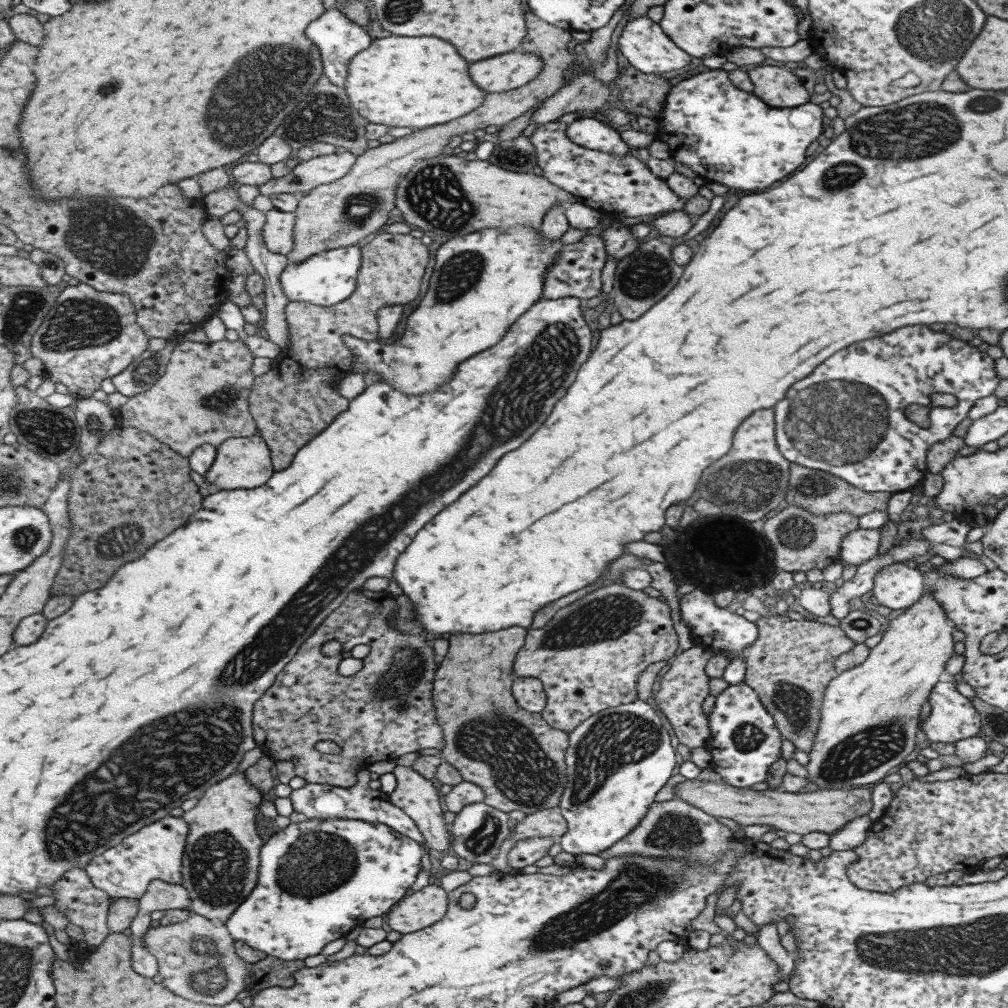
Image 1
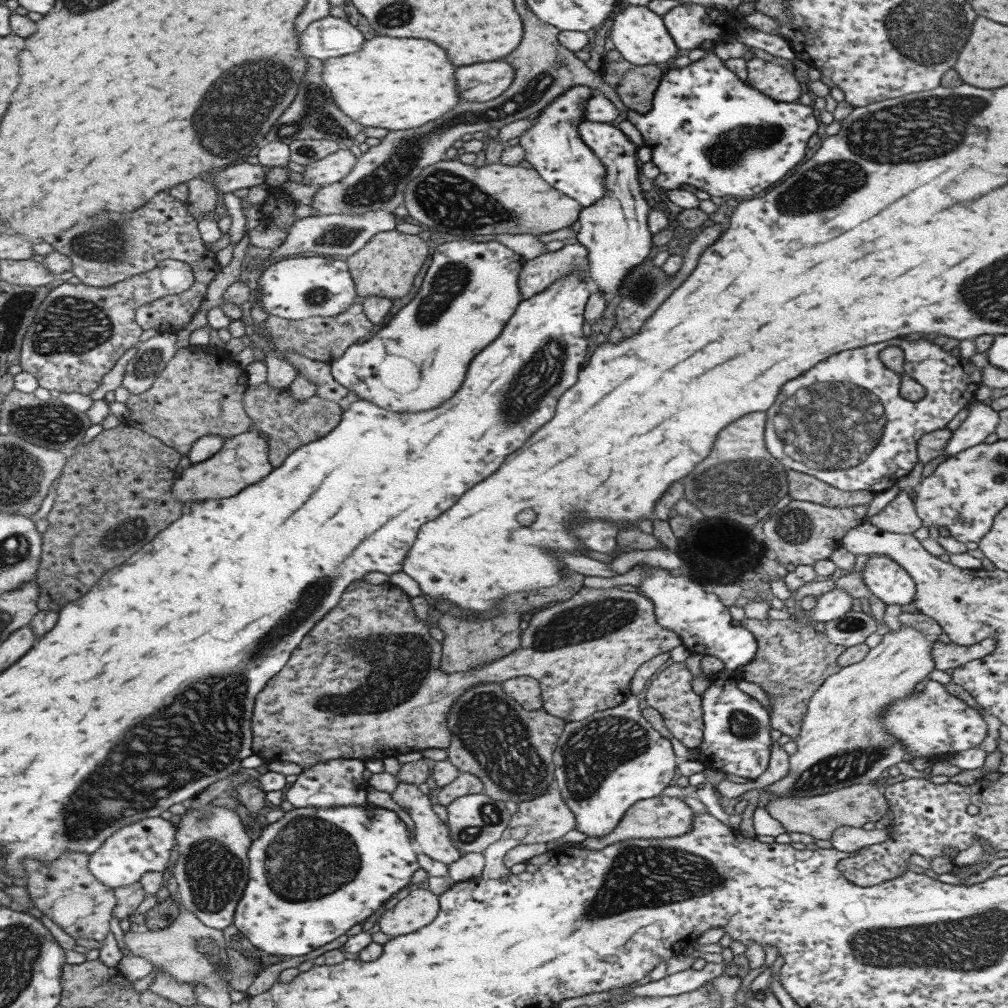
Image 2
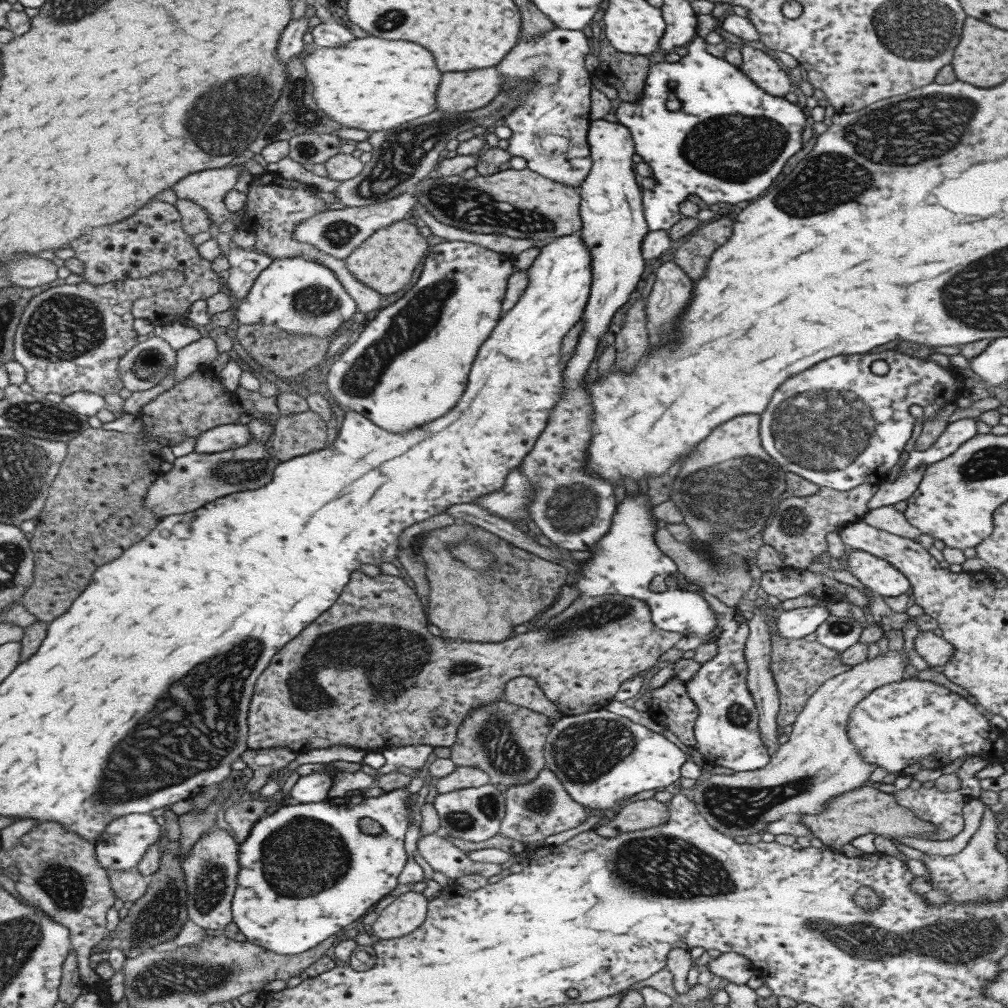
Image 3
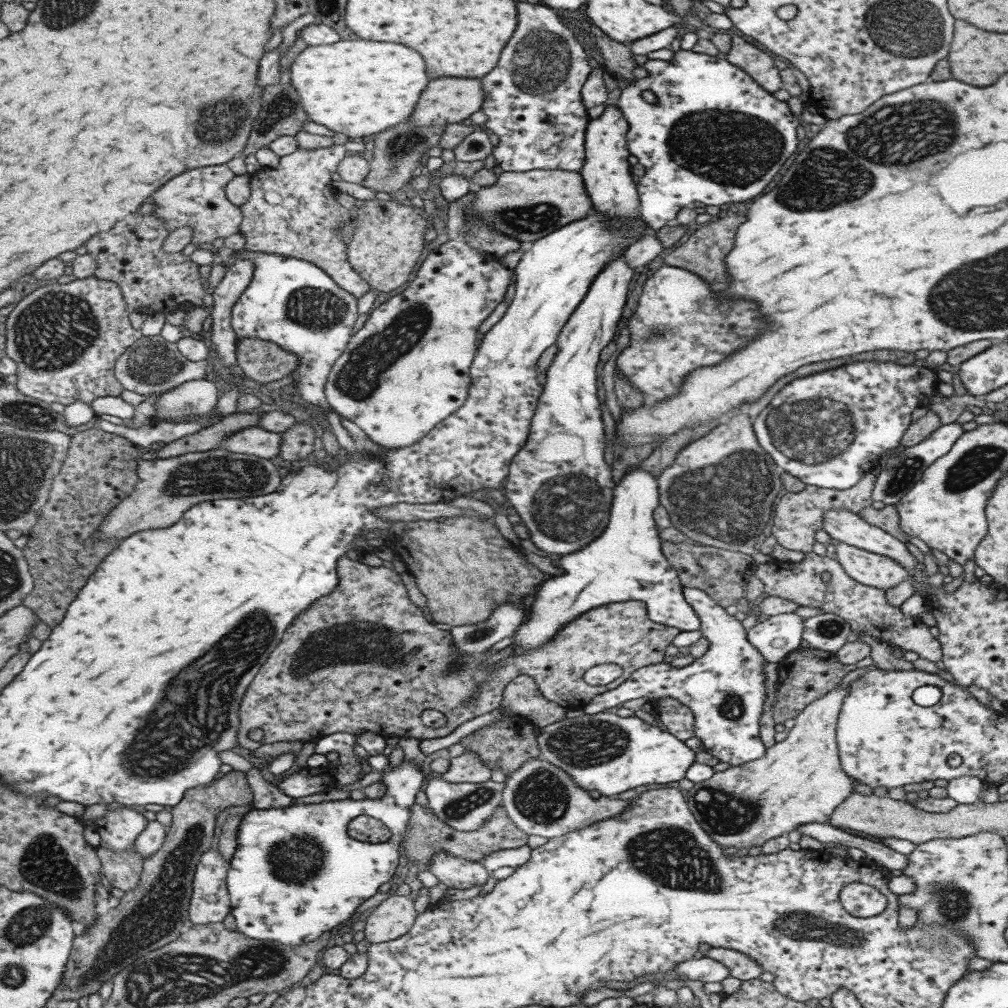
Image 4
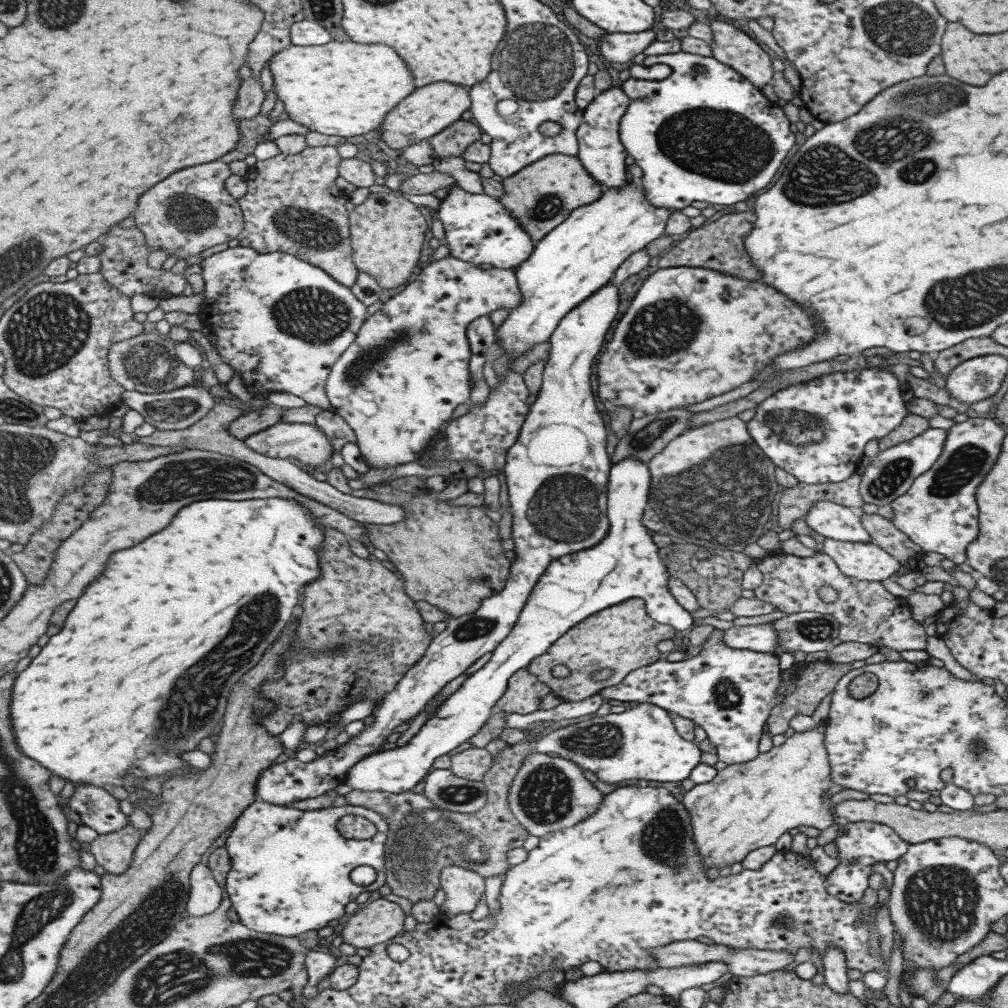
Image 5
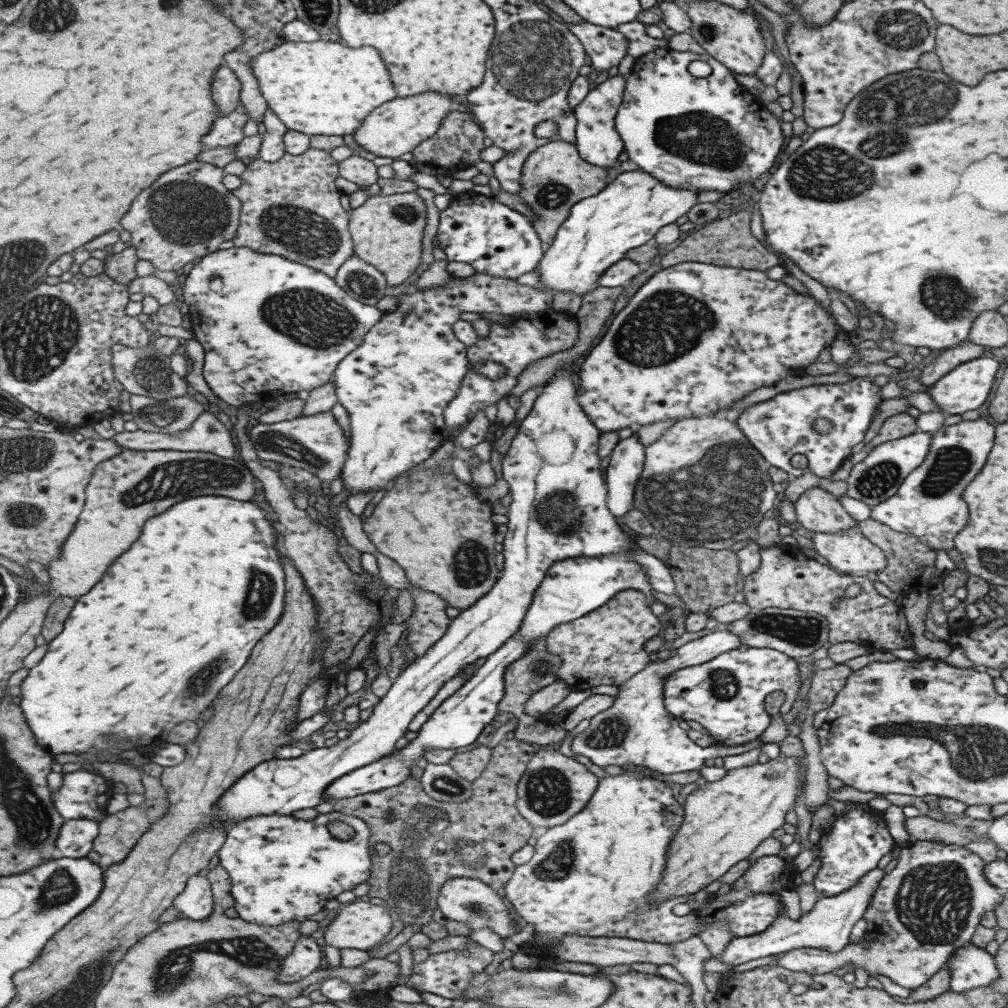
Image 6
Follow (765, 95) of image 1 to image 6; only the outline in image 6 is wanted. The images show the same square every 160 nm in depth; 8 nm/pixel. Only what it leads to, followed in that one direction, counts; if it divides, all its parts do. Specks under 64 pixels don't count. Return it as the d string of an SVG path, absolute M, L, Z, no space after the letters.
M689 1L686 13L690 20L687 33L705 53L733 73L754 76L766 51L759 33L760 17L718 1Z

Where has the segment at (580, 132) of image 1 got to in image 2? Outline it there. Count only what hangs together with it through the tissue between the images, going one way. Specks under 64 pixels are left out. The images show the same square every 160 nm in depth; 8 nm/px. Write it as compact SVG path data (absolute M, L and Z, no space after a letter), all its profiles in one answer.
M583 120L577 125L581 140L593 151L605 167L604 195L593 204L582 207L576 223L578 228L574 237L587 251L587 274L606 298L619 291L620 284L631 268L645 259L652 244L652 233L647 226L650 211L637 182L635 165L636 148L627 137L610 123Z

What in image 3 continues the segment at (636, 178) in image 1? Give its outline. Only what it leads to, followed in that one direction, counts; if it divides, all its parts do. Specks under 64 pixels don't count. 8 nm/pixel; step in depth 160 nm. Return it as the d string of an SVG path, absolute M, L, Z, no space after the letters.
M553 27L551 30L535 35L532 39L517 40L513 50L509 50L499 61L499 64L494 66L501 81L501 92L507 91L509 82L518 80L518 78L534 76L538 81L537 85L522 96L518 105L515 105L505 116L502 116L503 124L511 130L505 150L511 156L523 158L527 169L531 172L540 174L550 181L558 182L558 184L572 186L575 189L587 176L591 166L586 141L586 132L590 121L591 78L583 67L586 54L589 54L589 46L583 31Z

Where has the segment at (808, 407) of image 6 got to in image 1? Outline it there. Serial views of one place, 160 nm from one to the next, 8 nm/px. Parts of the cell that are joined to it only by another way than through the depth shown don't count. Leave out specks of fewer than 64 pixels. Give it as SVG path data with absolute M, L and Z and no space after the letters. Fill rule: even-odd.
M905 326L905 328L897 328L885 336L879 336L879 338L869 338L869 340L863 340L863 342L855 342L851 346L847 346L847 352L845 350L839 350L835 352L831 358L827 358L823 364L819 364L807 378L795 382L785 398L780 400L772 406L773 418L775 419L775 439L778 453L788 460L790 463L797 464L799 466L805 466L807 468L813 468L815 470L822 470L823 472L836 476L841 480L844 480L847 484L854 486L862 491L868 493L895 493L899 491L911 490L917 484L921 485L923 474L927 472L925 468L925 455L926 450L934 442L939 442L951 436L955 427L968 416L968 410L971 405L978 398L989 396L993 394L996 389L997 383L1000 381L995 375L994 360L988 357L985 352L977 350L977 342L965 342L959 339L953 339L947 334L941 334L941 332L931 332L929 328L925 326ZM932 392L941 392L941 394L953 394L957 400L957 404L953 407L938 407L932 406L929 394ZM909 404L919 404L919 406L927 406L929 408L928 418L929 427L919 428L909 422L905 417L903 410L909 406Z

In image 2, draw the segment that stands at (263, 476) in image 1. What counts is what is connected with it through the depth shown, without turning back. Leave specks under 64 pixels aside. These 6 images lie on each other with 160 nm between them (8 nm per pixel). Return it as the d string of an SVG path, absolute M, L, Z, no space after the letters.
M252 429L224 439L222 447L203 462L189 463L182 470L182 478L176 478L175 485L171 486L171 491L183 503L209 500L210 498L229 498L245 486L259 482L271 471L266 438Z

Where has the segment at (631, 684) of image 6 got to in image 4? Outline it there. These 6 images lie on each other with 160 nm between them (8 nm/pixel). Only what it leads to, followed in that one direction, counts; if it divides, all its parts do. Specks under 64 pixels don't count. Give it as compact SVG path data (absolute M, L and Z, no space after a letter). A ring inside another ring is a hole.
M792 612L763 618L745 631L745 640L762 654L767 663L779 663L789 652L799 648L803 619ZM610 710L595 714L583 713L581 716L569 719L565 717L553 724L540 727L536 734L536 741L541 758L558 766L565 774L569 774L569 778L577 788L585 792L595 790L605 798L615 798L619 793L642 785L664 786L671 782L678 783L685 778L685 771L694 763L693 751L666 730L661 730L657 725L649 725L635 715L619 717Z

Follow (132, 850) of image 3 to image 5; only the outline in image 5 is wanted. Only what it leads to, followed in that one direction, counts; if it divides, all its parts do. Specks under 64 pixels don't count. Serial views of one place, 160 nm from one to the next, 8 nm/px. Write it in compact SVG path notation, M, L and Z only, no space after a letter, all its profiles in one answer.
M91 784L76 786L68 802L69 808L77 813L83 824L94 828L99 835L119 832L121 827L132 823L130 816L119 810L120 801L107 789Z

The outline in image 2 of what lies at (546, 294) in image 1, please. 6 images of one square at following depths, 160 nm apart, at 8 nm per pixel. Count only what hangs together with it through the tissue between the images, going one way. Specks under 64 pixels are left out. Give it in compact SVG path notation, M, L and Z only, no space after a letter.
M574 243L525 260L517 277L521 299L532 298L535 294L543 292L558 278L571 273L584 281L584 278L588 276L586 256L586 248L579 243Z

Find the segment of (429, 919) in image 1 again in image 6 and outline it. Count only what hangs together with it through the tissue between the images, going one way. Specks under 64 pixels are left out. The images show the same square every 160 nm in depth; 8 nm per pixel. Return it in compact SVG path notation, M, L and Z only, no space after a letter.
M352 901L339 907L339 914L323 932L326 945L368 950L391 930L394 917L385 905Z

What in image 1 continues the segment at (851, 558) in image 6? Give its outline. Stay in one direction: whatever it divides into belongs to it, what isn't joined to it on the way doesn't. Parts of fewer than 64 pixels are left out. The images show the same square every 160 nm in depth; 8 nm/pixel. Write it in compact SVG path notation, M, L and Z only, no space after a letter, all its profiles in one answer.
M911 563L883 566L872 577L870 599L875 604L890 608L894 613L915 604L923 594L922 572Z

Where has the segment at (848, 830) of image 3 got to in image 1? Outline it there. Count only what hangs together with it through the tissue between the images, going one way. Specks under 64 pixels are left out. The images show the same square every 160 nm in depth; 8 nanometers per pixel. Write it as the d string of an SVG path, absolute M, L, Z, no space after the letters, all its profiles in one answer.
M702 777L695 780L686 780L685 782L673 788L675 798L687 802L689 806L705 812L708 816L715 818L727 818L742 827L750 825L766 825L786 833L795 833L805 835L809 832L821 832L831 834L837 829L845 826L847 822L867 815L870 811L870 793L869 790L863 790L861 787L850 789L817 789L815 792L807 793L787 793L778 790L761 790L755 792L751 789L741 789L729 786L723 782L705 782Z

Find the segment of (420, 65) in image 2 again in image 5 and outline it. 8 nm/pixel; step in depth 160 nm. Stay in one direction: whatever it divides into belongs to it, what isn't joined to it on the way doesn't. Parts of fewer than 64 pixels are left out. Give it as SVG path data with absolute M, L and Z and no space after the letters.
M327 42L321 46L293 46L273 54L269 72L275 86L275 96L281 100L286 118L301 124L309 131L339 137L359 136L379 128L385 112L405 98L415 86L409 70L389 46L355 44L355 42Z

